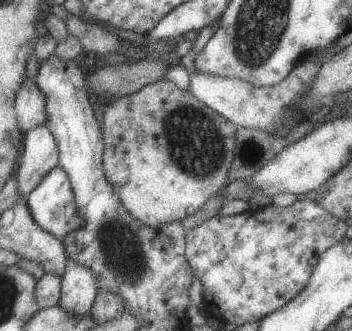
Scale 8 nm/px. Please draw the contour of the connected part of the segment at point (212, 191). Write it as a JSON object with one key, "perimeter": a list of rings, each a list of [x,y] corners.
{"perimeter":[[[156,80],[102,106],[103,174],[124,209],[148,227],[180,221],[227,185],[237,127],[190,92]]]}

